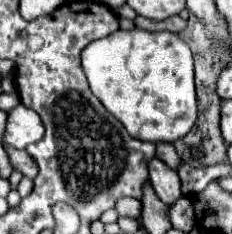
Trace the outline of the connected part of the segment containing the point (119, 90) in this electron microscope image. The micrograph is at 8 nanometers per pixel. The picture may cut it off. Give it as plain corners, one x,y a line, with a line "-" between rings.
118,30
90,42
82,52
82,68
90,90
118,118
132,138
144,142
176,142
196,122
196,92
190,46
172,32

